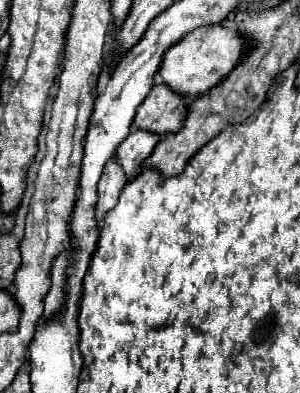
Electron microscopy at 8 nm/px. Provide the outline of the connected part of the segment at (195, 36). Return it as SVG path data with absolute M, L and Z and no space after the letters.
M201 26L189 34L185 34L179 42L169 46L169 50L163 54L159 76L161 80L179 96L199 96L205 94L209 88L219 84L243 58L245 42L237 30L227 30L221 26Z

